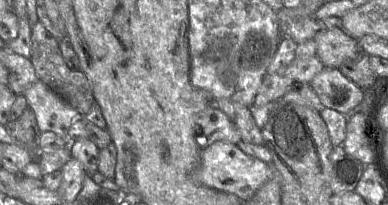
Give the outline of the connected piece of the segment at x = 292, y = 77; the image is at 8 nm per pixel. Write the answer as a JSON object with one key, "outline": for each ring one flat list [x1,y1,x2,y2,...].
{"outline":[[317,56,295,58,289,65,282,67,273,74,266,74,259,87,253,106,263,106,282,98,288,91,302,85,311,84,312,79,324,69]]}

